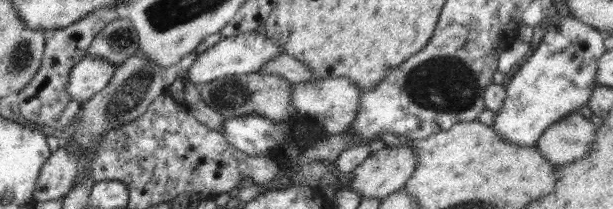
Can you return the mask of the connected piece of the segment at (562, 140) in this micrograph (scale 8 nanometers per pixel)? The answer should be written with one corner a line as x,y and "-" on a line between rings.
575,112
547,127
536,149
553,167
562,167
582,159
590,151
596,140
596,129
589,119

